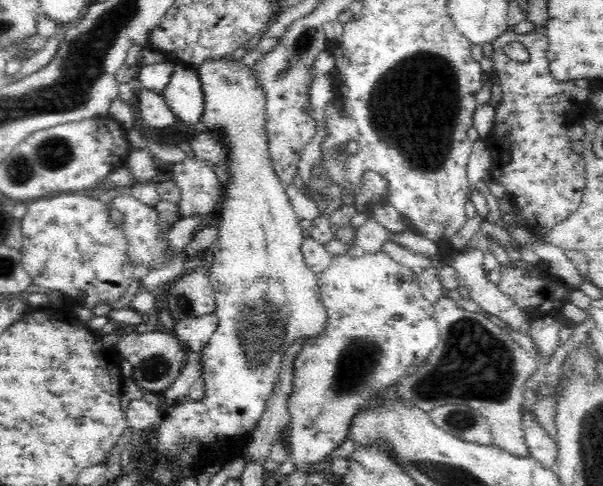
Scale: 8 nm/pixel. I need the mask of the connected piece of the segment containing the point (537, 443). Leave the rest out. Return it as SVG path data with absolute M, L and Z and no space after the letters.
M533 410L524 414L522 422L529 456L542 467L552 467L559 456L557 443L536 423Z

